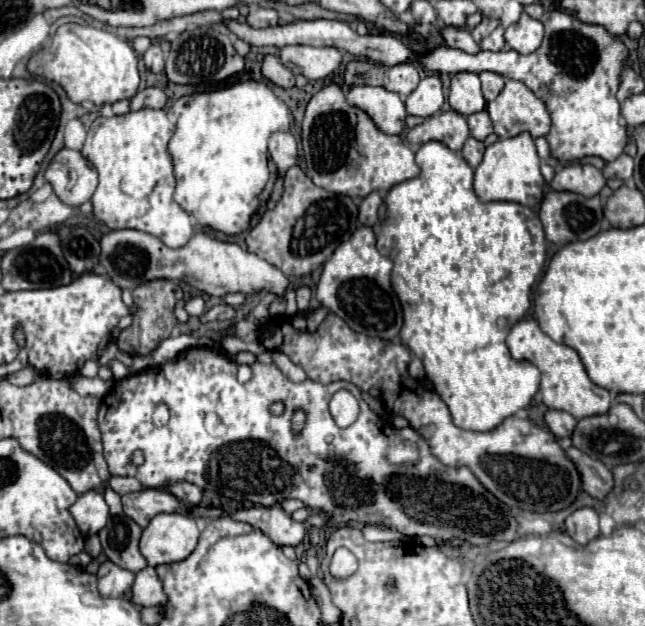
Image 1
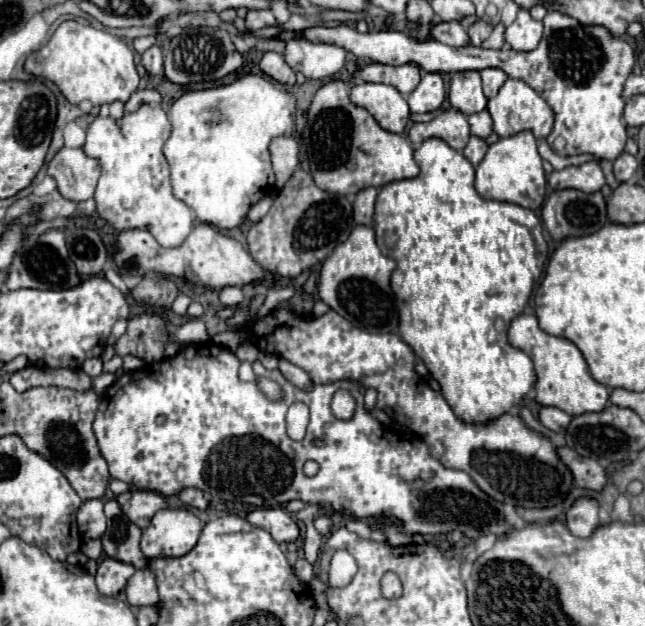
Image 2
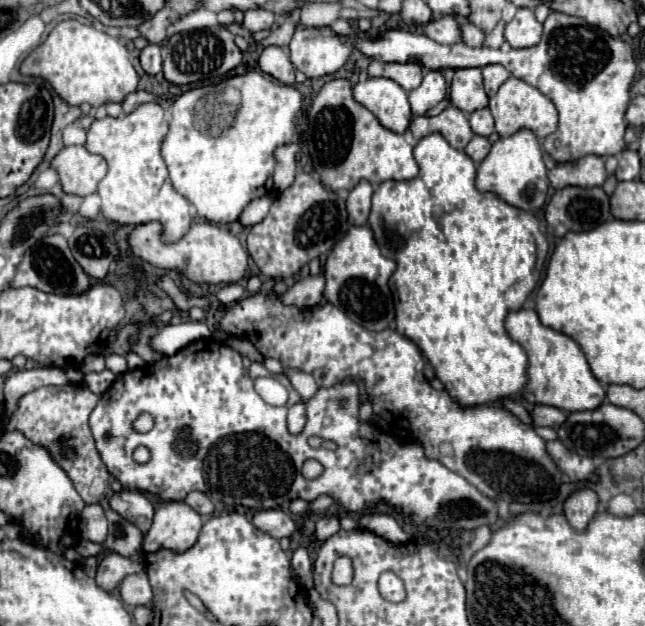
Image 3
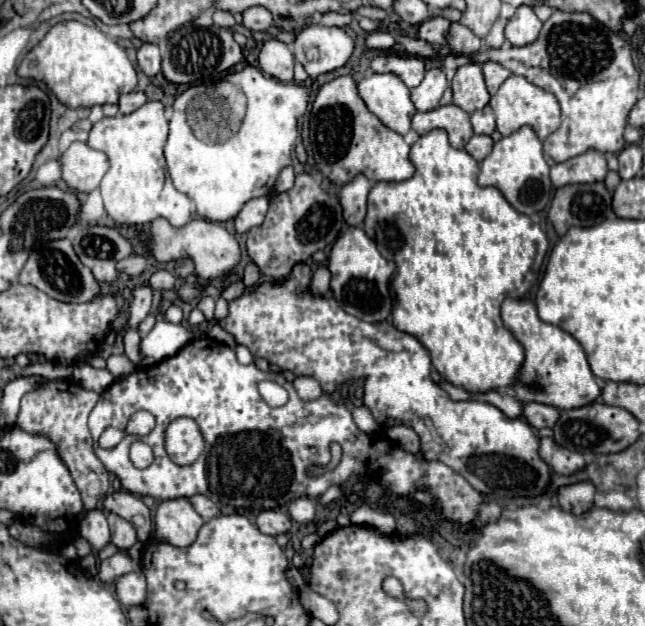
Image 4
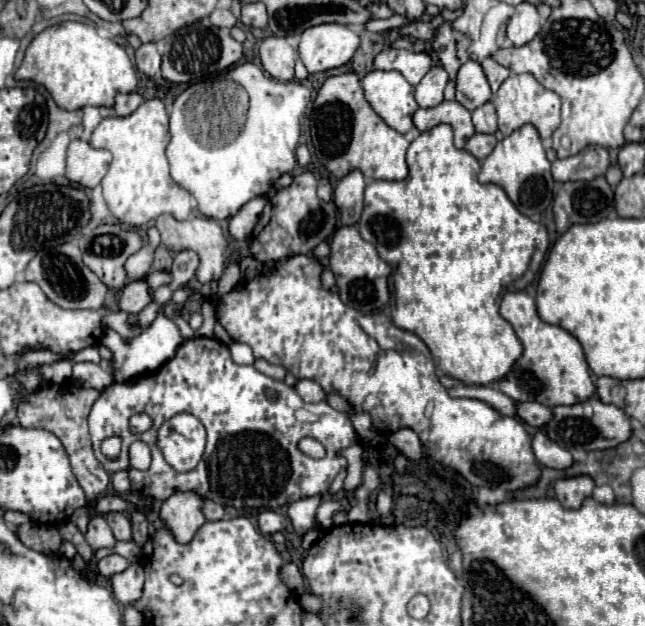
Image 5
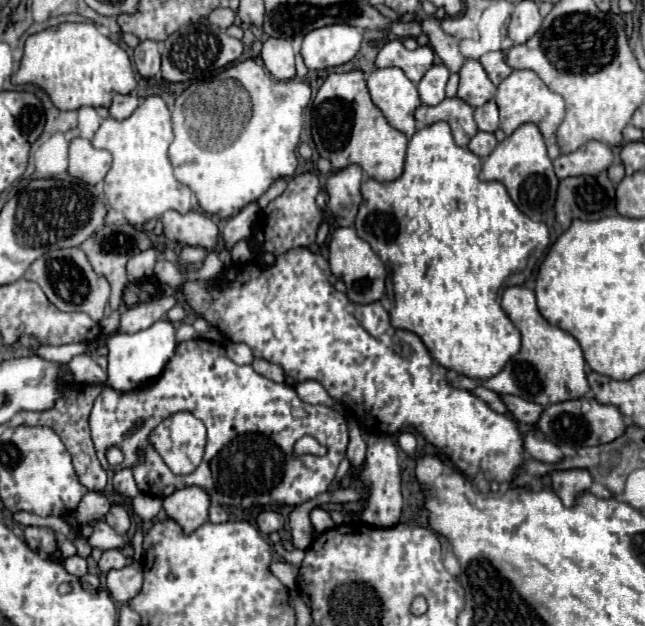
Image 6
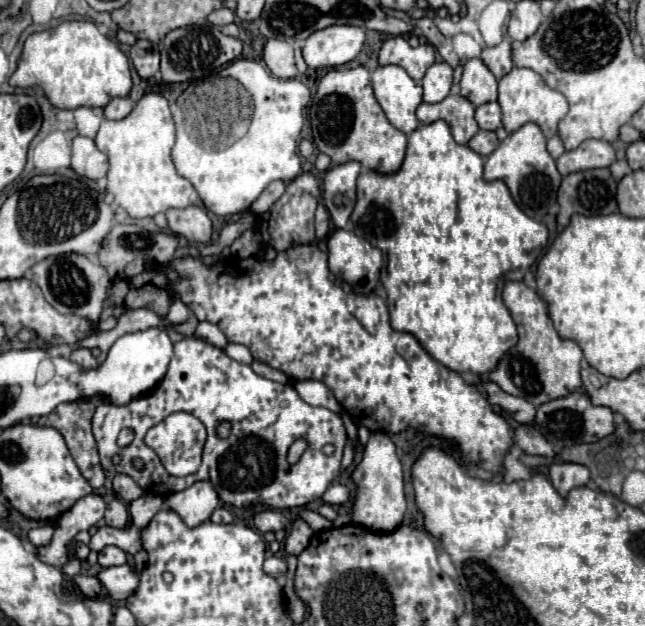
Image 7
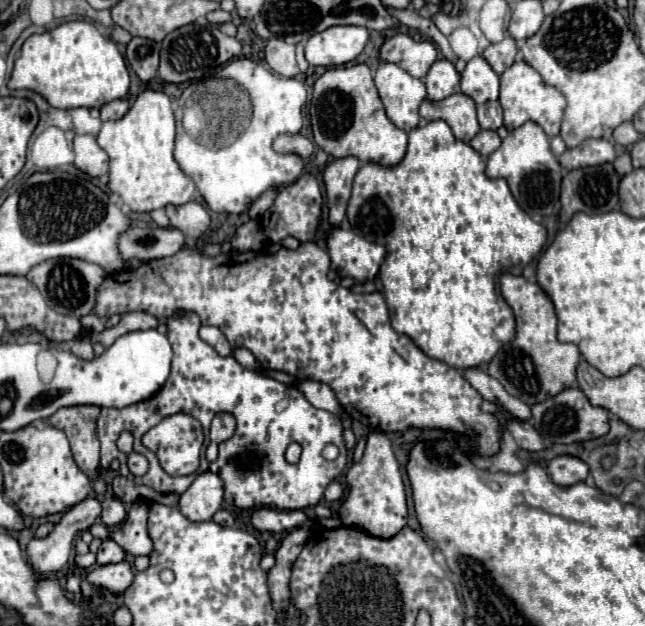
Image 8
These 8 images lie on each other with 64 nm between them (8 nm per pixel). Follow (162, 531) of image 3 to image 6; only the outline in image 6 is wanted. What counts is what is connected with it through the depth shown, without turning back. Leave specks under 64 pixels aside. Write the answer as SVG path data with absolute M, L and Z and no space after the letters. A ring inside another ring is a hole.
M188 486L188 488L176 490L174 494L166 496L162 506L168 518L180 524L182 532L188 536L208 520L210 496L202 488Z

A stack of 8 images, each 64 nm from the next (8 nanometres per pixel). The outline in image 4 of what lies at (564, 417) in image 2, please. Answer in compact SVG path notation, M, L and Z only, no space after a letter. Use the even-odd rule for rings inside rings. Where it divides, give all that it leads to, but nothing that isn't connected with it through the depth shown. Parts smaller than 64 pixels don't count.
M526 404L524 416L526 416L528 424L534 428L544 428L544 426L552 428L560 420L558 408L546 406L546 404Z

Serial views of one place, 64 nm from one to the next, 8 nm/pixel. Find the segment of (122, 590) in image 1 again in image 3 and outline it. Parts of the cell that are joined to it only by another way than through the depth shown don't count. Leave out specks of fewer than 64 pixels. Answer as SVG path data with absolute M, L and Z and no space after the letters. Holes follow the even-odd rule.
M108 554L100 566L98 566L98 574L96 574L96 584L106 590L112 592L114 588L120 586L120 582L128 576L138 572L140 566L136 564L136 560L132 558L124 558L124 556L116 556L116 554Z

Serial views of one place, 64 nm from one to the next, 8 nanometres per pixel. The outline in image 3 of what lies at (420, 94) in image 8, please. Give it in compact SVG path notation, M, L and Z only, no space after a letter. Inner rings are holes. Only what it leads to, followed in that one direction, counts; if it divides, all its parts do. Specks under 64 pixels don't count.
M368 78L358 82L354 88L354 100L364 104L384 128L404 134L410 126L412 112L408 104L408 94L394 82L384 78Z

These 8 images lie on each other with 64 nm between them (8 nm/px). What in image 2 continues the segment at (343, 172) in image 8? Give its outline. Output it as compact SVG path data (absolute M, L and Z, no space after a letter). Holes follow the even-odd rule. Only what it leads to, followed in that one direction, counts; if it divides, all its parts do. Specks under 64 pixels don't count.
M366 188L364 192L358 192L356 202L354 202L354 222L356 224L374 224L374 208L376 208L376 188Z

